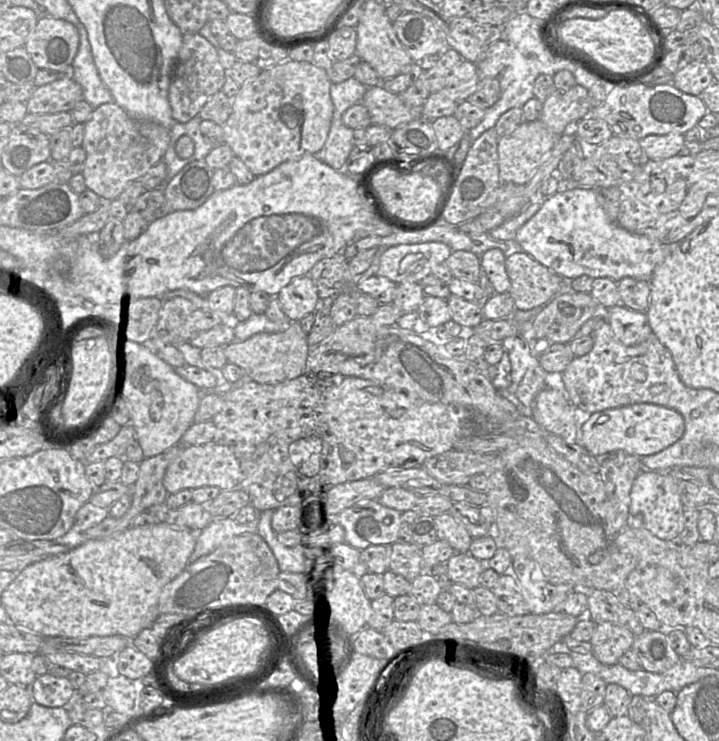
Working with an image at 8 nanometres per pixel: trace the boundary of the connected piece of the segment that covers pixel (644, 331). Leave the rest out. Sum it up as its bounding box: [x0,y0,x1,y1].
[605,304,653,346]

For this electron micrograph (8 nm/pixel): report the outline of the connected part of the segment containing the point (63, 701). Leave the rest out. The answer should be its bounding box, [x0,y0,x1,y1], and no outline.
[29,674,77,708]

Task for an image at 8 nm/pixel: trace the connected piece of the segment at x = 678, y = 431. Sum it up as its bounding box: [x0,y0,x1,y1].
[577,403,684,457]

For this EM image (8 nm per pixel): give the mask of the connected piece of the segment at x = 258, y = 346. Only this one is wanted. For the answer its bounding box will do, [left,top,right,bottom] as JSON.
[223,322,309,383]

